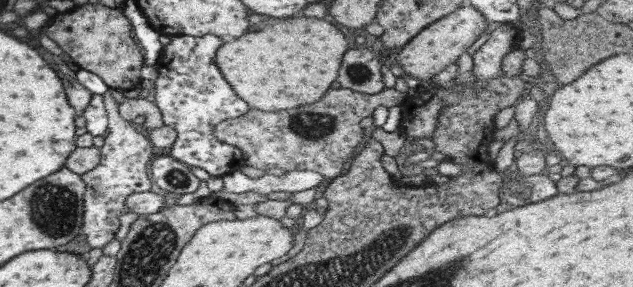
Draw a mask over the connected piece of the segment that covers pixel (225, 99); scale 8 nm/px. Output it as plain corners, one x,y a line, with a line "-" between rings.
213,35
170,37
153,64
158,75
150,95
161,113
163,125
171,127
176,134
169,156
214,176
239,170
244,165
244,158
237,148
217,141
213,136
213,127
223,120
243,116
249,110
247,104
233,94
213,61
222,44
221,38

